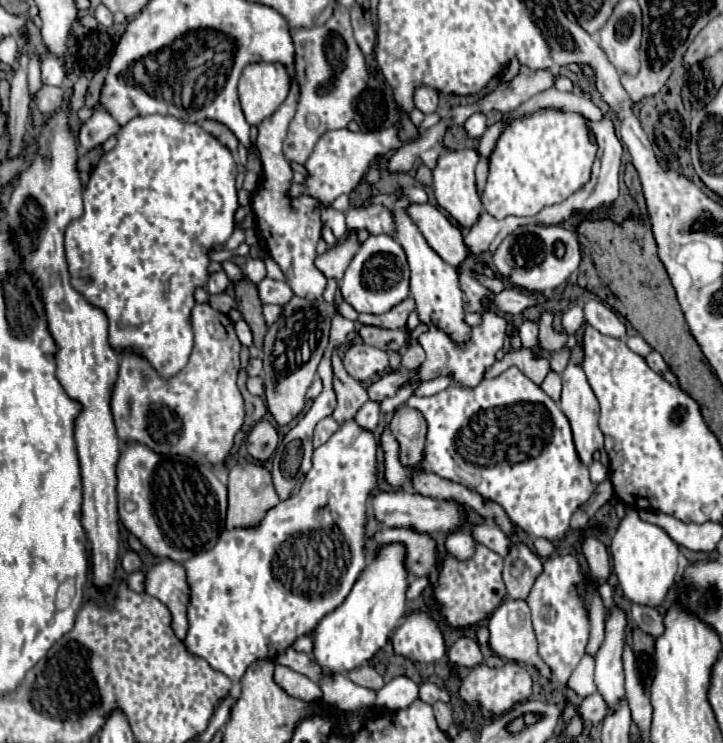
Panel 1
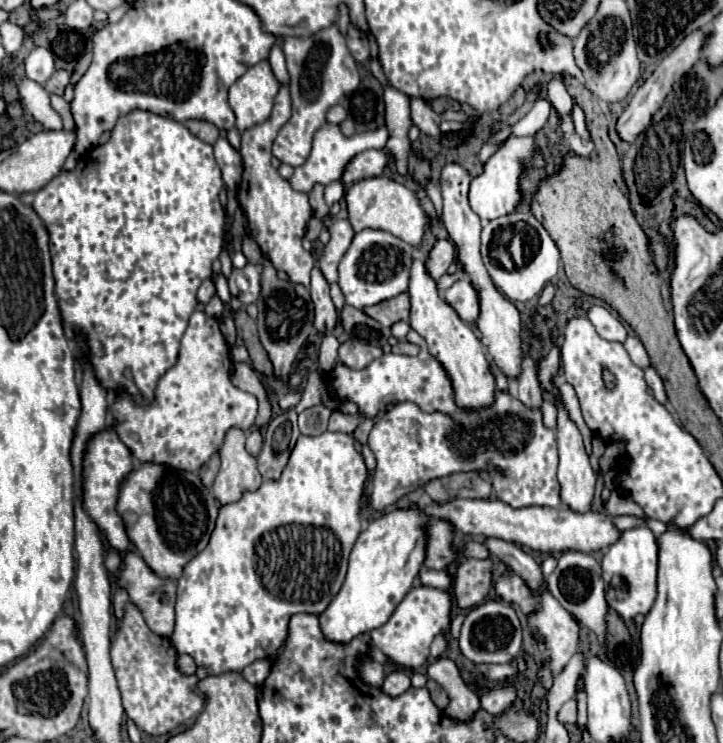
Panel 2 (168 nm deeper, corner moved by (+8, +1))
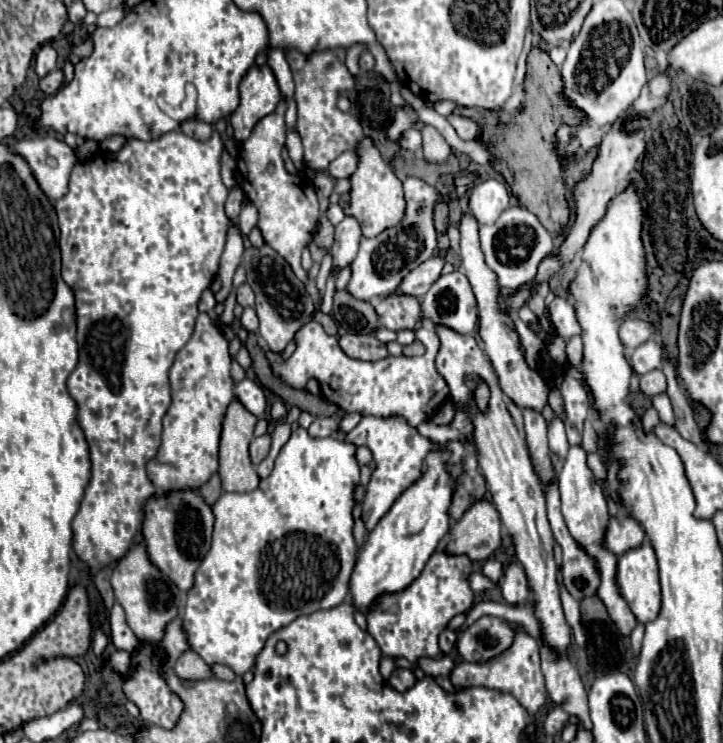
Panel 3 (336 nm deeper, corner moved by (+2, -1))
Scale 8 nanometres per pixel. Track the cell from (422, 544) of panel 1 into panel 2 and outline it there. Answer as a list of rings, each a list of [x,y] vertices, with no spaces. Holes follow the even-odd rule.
[[[425,519],[425,533],[427,533],[427,541],[425,541],[425,567],[427,569],[445,569],[453,559],[455,553],[451,549],[451,537],[453,537],[453,529],[449,529],[449,525],[445,525],[445,521],[433,521],[433,519]]]

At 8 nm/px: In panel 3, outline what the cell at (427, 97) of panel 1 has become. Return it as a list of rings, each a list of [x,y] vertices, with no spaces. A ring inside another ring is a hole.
[[[425,125],[425,129],[421,133],[423,133],[423,147],[421,149],[423,149],[425,161],[429,161],[429,163],[445,163],[449,153],[451,153],[451,147],[441,137],[441,133],[431,125]]]

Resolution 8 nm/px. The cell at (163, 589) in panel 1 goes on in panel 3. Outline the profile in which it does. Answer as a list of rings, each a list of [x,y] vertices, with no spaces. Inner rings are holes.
[[[143,543],[133,545],[127,555],[115,565],[111,573],[111,587],[115,593],[117,603],[125,609],[127,615],[127,625],[135,633],[135,637],[141,643],[159,643],[165,631],[165,625],[177,617],[181,609],[181,591],[177,585],[161,573],[149,559],[147,549]]]

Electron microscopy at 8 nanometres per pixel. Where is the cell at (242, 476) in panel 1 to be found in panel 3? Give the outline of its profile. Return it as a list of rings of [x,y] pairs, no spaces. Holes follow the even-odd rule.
[[[233,399],[231,405],[227,407],[223,429],[221,429],[221,439],[219,439],[219,477],[223,483],[223,491],[245,493],[259,487],[259,477],[249,461],[249,451],[245,451],[245,447],[251,443],[251,439],[247,437],[253,435],[253,429],[255,429],[253,423],[257,423],[257,417],[247,413],[245,407],[237,399]]]

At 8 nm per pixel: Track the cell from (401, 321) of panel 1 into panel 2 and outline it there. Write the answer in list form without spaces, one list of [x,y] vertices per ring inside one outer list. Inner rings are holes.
[[[401,293],[401,297],[393,297],[389,301],[381,301],[381,305],[363,309],[371,319],[379,321],[385,327],[391,327],[397,321],[409,319],[409,295]]]

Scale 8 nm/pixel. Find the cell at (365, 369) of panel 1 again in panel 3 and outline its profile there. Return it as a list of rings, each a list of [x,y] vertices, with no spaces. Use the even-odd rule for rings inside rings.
[[[347,333],[347,335],[339,337],[339,345],[353,359],[379,361],[379,359],[387,357],[387,347],[381,341],[377,341],[373,335]]]

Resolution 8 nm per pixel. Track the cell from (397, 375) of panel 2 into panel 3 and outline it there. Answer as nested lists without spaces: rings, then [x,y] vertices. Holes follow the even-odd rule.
[[[309,321],[295,333],[295,351],[289,359],[281,359],[281,353],[265,349],[265,355],[271,363],[273,375],[279,377],[285,385],[305,391],[309,377],[317,379],[323,397],[347,413],[373,415],[373,417],[403,417],[409,425],[417,427],[421,421],[431,419],[439,405],[449,397],[449,387],[445,379],[435,369],[435,355],[439,349],[439,337],[429,327],[419,327],[417,339],[425,345],[421,357],[385,357],[381,361],[359,361],[347,357],[337,337],[331,337],[323,331],[317,321]],[[307,373],[307,377],[305,377]]]

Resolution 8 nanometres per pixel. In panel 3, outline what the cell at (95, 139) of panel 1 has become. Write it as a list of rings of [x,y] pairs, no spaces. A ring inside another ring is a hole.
[[[33,137],[21,139],[13,151],[27,159],[39,185],[43,187],[43,193],[51,201],[57,201],[67,193],[69,175],[77,163],[77,155],[67,143],[55,137]]]

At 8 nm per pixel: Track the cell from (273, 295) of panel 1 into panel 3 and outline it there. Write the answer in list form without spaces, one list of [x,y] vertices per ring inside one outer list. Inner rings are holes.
[[[243,283],[241,287],[237,287],[237,289],[235,289],[235,295],[237,295],[237,303],[239,303],[241,307],[253,307],[255,295],[253,295],[253,291],[251,291],[251,287],[249,287],[247,283]]]

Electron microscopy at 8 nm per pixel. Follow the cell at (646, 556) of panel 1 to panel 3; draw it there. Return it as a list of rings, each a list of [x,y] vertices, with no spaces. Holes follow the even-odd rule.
[[[645,539],[641,547],[619,555],[617,583],[639,623],[649,623],[659,615],[661,589],[657,573],[657,557]]]

